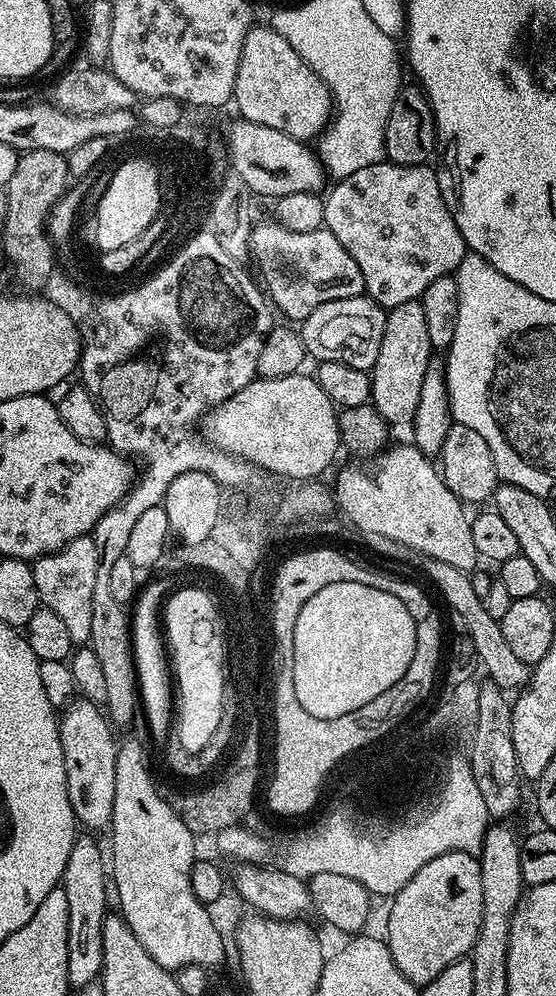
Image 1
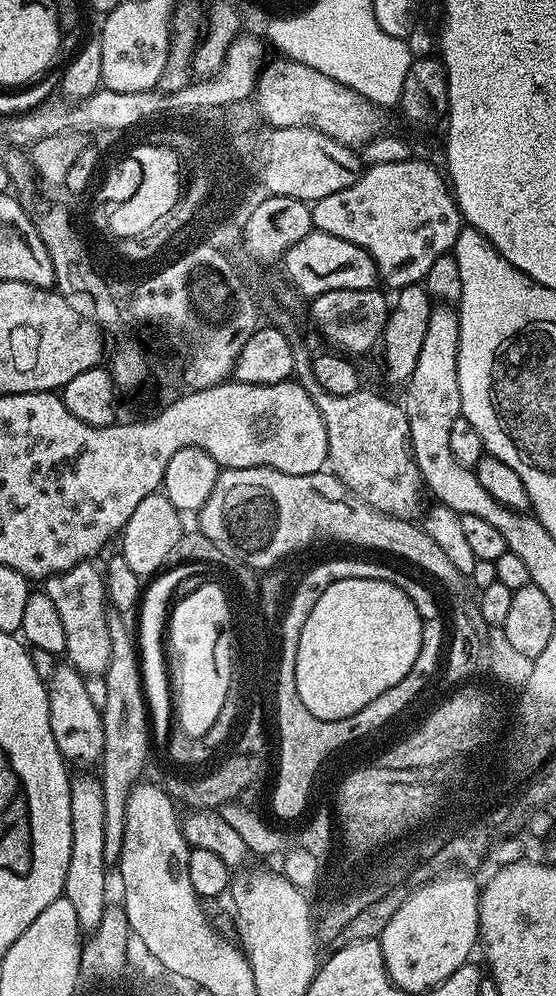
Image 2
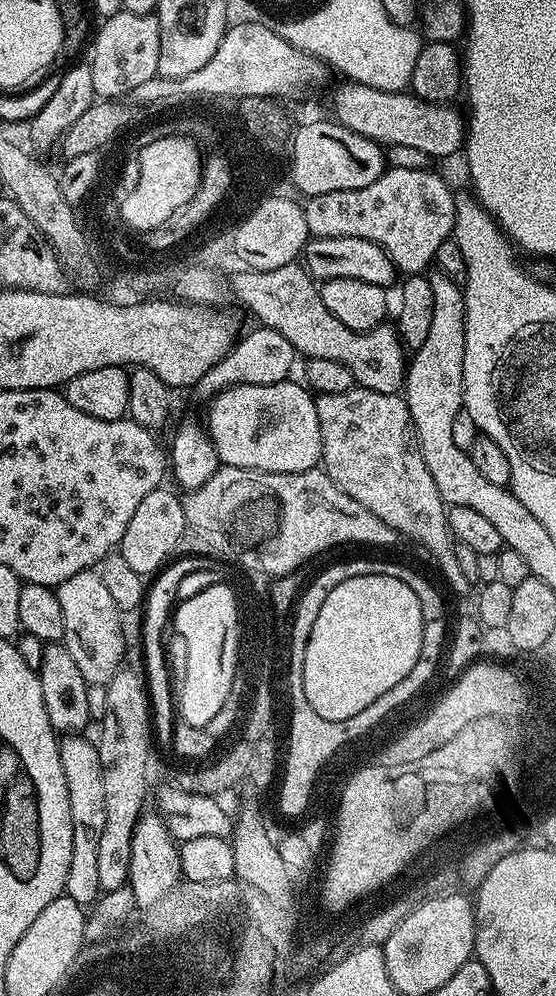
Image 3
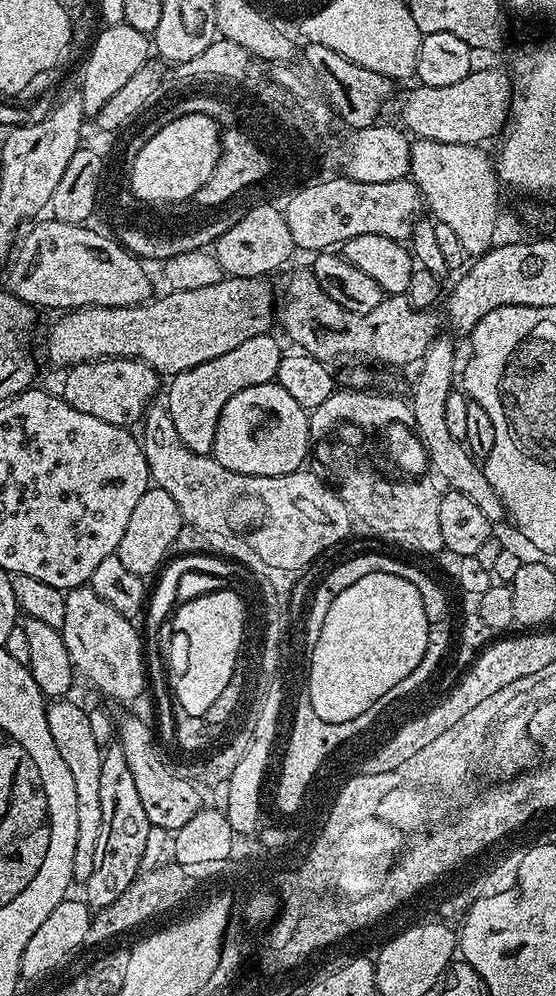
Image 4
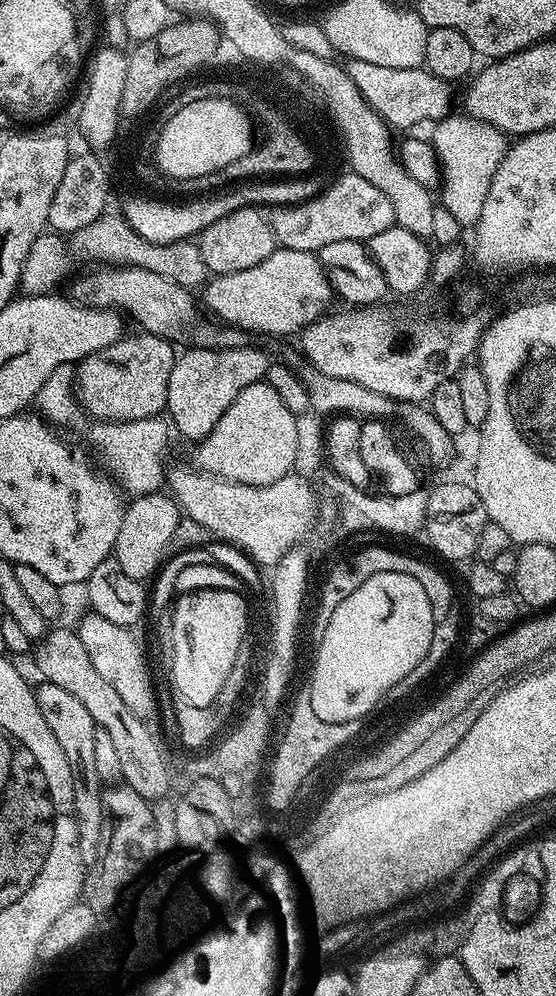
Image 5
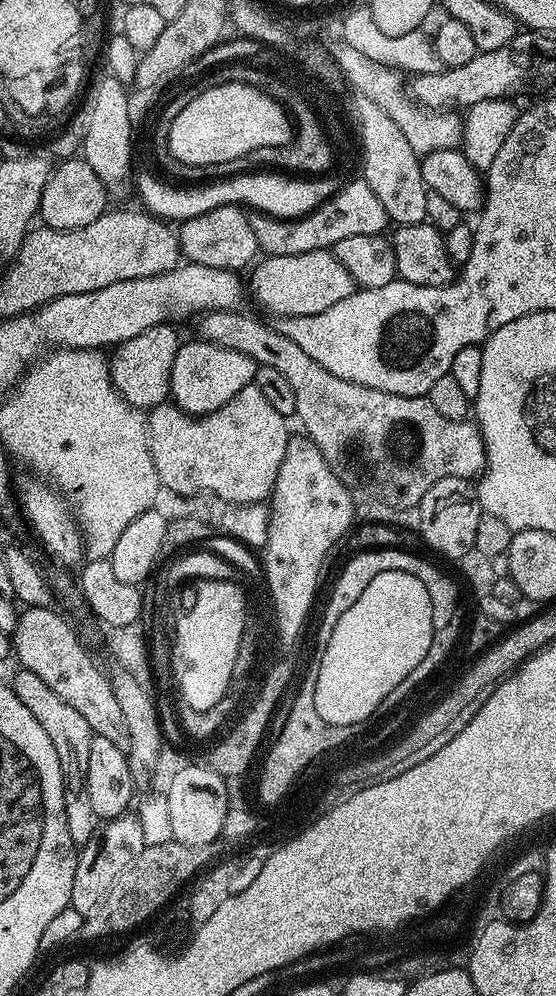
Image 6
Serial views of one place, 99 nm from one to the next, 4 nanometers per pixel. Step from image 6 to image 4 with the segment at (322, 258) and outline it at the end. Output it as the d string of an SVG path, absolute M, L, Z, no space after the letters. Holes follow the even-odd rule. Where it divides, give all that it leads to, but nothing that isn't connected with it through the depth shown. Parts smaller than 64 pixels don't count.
M230 276L223 278L212 286L205 286L198 290L169 291L169 296L157 295L148 301L147 304L135 304L133 308L74 308L65 311L52 324L52 329L48 332L48 360L52 364L64 364L71 366L81 364L87 360L109 360L115 356L122 358L134 358L146 362L155 372L159 372L161 377L171 378L198 366L202 362L210 362L210 358L219 358L221 354L227 354L228 351L234 350L234 346L239 346L241 342L247 342L255 336L263 336L269 331L268 328L274 324L274 304L272 308L272 288L268 285L269 281L263 276L251 276L242 278L241 276Z

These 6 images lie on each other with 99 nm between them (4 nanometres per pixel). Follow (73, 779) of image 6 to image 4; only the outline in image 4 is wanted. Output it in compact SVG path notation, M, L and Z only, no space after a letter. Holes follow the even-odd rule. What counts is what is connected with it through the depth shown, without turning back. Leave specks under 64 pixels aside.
M56 698L47 705L46 711L44 713L44 726L50 730L50 738L52 739L52 744L58 746L58 754L60 755L60 760L66 762L66 770L68 771L68 776L74 778L74 798L76 799L76 845L74 846L74 870L71 875L78 878L77 881L83 882L90 878L90 870L94 870L94 850L98 843L98 833L102 830L102 801L100 801L100 776L102 775L102 758L104 753L102 751L102 745L98 742L94 742L94 733L90 730L90 718L88 717L88 708L85 705L75 704L72 698Z

